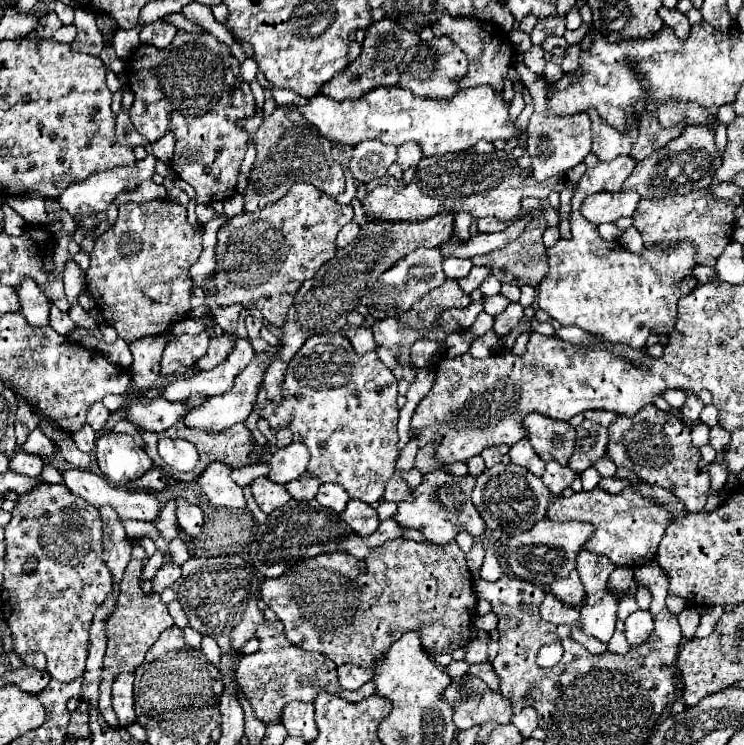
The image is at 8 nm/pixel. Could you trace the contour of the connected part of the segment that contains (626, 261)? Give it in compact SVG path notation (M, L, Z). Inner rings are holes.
M619 156L611 162L599 162L595 168L589 168L579 186L577 192L571 200L571 240L559 240L555 246L549 248L549 276L541 282L539 286L539 308L547 312L553 320L557 320L561 326L579 326L585 332L605 336L615 344L623 344L629 348L645 348L647 338L651 332L657 334L671 334L675 328L677 320L677 302L679 298L691 294L697 286L697 278L693 276L693 266L695 266L695 248L691 242L681 242L675 252L667 254L661 248L643 248L641 254L633 254L625 250L623 246L615 246L613 242L607 242L599 236L597 226L587 222L579 208L581 202L595 192L607 190L617 192L621 190L623 180L633 172L635 168L635 158L631 156Z

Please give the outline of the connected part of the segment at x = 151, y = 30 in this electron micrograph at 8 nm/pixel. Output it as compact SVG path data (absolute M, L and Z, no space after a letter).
M157 20L155 24L147 24L147 28L141 30L141 42L153 44L157 48L167 48L177 34L177 28L165 20Z

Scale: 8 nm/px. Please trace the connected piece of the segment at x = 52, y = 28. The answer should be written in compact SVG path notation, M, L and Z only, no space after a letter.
M49 12L49 14L41 14L39 16L39 24L35 28L37 36L39 38L53 38L53 34L61 28L63 24L59 22L59 18L55 16L55 12Z

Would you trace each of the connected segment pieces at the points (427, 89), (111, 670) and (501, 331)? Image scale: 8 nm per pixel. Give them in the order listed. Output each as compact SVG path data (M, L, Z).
M447 36L433 38L431 42L419 42L411 46L401 64L399 64L399 88L411 90L415 96L427 98L445 98L449 100L459 90L459 80L467 74L467 58L463 56L461 48Z
M133 544L131 562L129 562L129 566L125 570L125 578L121 582L117 610L109 618L109 644L107 644L107 652L105 652L105 666L103 666L103 674L101 674L98 704L99 708L103 710L102 714L106 722L113 728L120 726L111 708L111 686L115 682L115 678L123 672L135 672L139 668L139 664L145 660L145 654L153 646L157 636L163 630L167 630L169 626L173 626L173 618L169 616L165 604L161 602L161 596L159 594L145 594L141 590L139 576L141 576L141 560L143 558L145 558L145 550L137 544Z
M510 303L508 307L494 319L494 330L499 337L509 334L523 317L524 308L517 303Z

